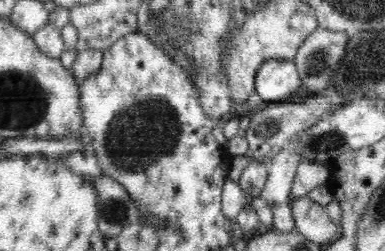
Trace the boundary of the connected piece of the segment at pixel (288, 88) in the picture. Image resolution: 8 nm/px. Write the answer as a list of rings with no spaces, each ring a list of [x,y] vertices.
[[[268,59],[265,60],[255,74],[255,92],[265,102],[285,102],[284,98],[289,97],[301,87],[302,81],[298,75],[294,60]]]

